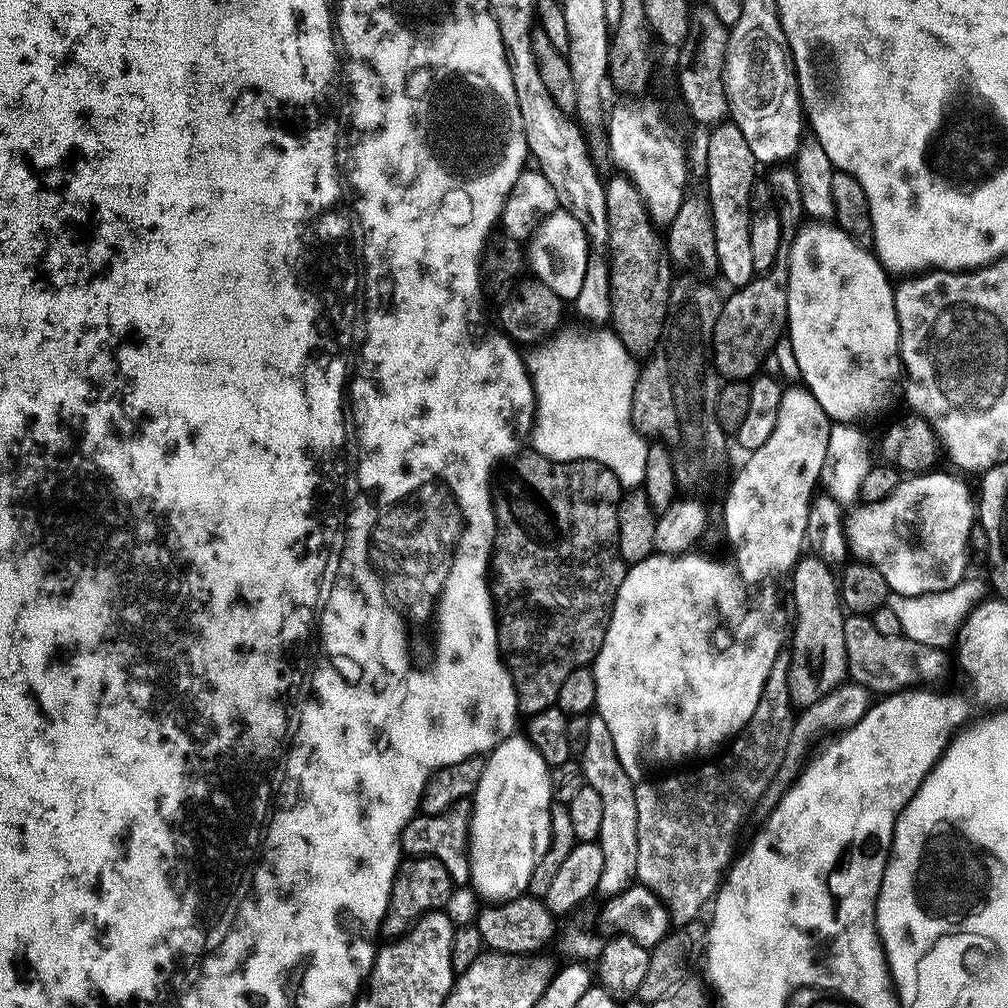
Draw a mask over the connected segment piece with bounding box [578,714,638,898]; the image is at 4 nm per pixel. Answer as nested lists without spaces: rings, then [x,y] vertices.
[[[588,716],[586,746],[579,753],[580,768],[584,771],[583,783],[589,784],[602,797],[602,830],[598,841],[602,850],[602,878],[598,878],[597,893],[609,898],[622,894],[632,887],[636,880],[638,866],[638,806],[636,805],[636,784],[633,777],[622,770],[618,762],[618,750],[614,750],[614,738],[602,718]]]

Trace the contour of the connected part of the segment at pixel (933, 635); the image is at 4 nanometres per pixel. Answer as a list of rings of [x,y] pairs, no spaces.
[[[966,578],[954,587],[922,596],[902,596],[893,593],[889,597],[888,607],[894,610],[898,622],[903,628],[903,635],[910,637],[914,643],[934,645],[936,648],[948,648],[952,640],[959,635],[966,618],[978,603],[981,603],[988,594],[987,583],[980,580]]]

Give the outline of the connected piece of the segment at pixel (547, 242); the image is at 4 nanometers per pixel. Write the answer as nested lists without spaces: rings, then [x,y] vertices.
[[[567,214],[547,216],[526,244],[526,260],[529,265],[532,263],[531,275],[550,286],[550,290],[554,290],[554,294],[558,294],[565,302],[575,301],[582,289],[583,279],[590,270],[587,252],[588,240],[583,226],[577,218]]]

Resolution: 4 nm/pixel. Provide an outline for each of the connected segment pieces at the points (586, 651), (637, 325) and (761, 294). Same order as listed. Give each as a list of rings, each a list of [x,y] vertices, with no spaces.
[[[535,450],[527,451],[517,451],[499,469],[500,477],[497,480],[495,477],[490,488],[490,516],[495,525],[490,547],[490,600],[496,614],[498,652],[504,661],[507,675],[512,677],[512,691],[516,695],[517,707],[519,711],[521,708],[525,715],[532,716],[555,705],[558,690],[562,682],[566,682],[568,675],[574,674],[574,670],[579,668],[589,667],[595,661],[598,650],[606,638],[612,607],[624,581],[626,565],[618,550],[618,506],[622,489],[616,475],[606,465],[593,460],[551,460]]]
[[[622,174],[613,175],[613,180],[605,185],[605,212],[609,226],[609,244],[608,244],[608,268],[609,268],[609,314],[611,331],[615,332],[616,336],[622,342],[622,346],[634,358],[647,358],[652,348],[652,343],[658,342],[660,337],[664,335],[664,325],[670,316],[670,308],[668,312],[668,287],[672,284],[670,273],[670,264],[666,259],[665,249],[662,247],[662,240],[656,237],[657,229],[654,227],[651,220],[648,219],[648,212],[644,209],[644,203],[638,194],[636,187],[628,181],[627,177]]]
[[[782,254],[776,264],[763,274],[757,275],[750,283],[731,293],[733,296],[728,301],[719,305],[712,331],[710,355],[712,366],[717,376],[728,382],[744,382],[755,377],[761,371],[760,359],[776,344],[776,335],[781,335],[788,315],[788,257]]]

